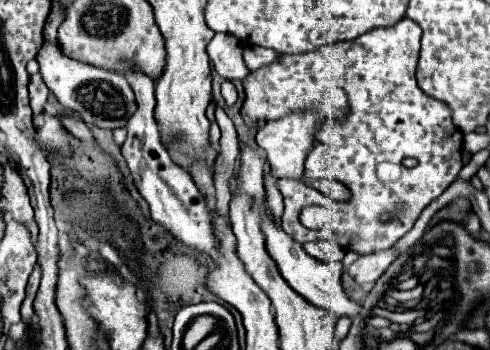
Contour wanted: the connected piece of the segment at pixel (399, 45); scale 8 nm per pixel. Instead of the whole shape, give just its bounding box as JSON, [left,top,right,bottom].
[243,18,463,254]

